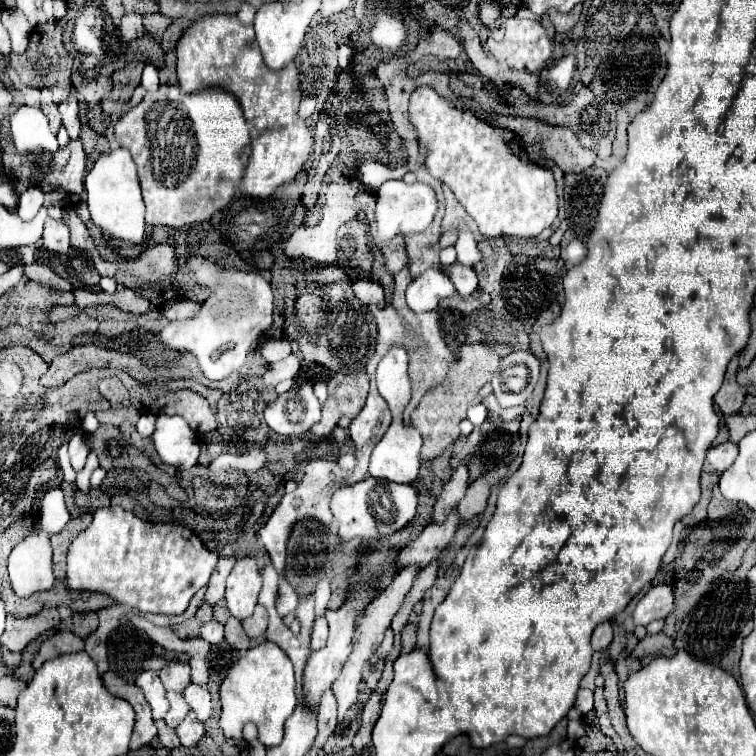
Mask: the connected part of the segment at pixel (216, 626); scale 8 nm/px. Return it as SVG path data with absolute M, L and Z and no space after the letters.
M210 620L210 622L202 624L200 636L202 636L206 642L210 642L210 644L220 644L222 638L224 638L224 626L222 626L220 622L216 622L216 620Z

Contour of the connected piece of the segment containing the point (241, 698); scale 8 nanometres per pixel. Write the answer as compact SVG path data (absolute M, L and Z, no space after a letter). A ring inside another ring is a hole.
M262 642L256 648L246 650L240 660L228 670L220 686L220 704L222 714L218 726L226 738L244 740L242 728L252 722L258 726L258 740L264 746L276 746L284 736L284 722L294 712L296 694L294 694L294 670L290 658L272 642Z

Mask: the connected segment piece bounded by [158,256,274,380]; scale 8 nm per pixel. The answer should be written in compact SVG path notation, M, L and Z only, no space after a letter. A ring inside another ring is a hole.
M198 256L190 258L184 268L192 270L192 274L200 278L200 286L208 290L208 298L202 302L202 312L194 320L170 322L158 332L158 340L164 350L180 354L190 352L192 356L196 356L208 380L224 380L244 366L252 342L256 342L262 336L264 328L272 322L272 286L258 272L224 268ZM202 272L204 276L200 276Z

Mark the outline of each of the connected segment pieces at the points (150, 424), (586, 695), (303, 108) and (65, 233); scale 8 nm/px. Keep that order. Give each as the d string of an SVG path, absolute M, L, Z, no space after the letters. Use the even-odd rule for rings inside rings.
M152 412L142 414L136 425L139 434L143 437L150 437L154 432L154 428L156 428L156 414L152 414Z
M578 690L576 694L576 702L574 702L574 708L584 716L592 710L592 702L594 702L594 692L592 690Z
M303 97L299 106L299 116L308 120L316 110L316 99L312 97Z
M48 218L44 226L44 236L42 236L42 246L50 252L68 252L70 250L70 230L62 220Z

